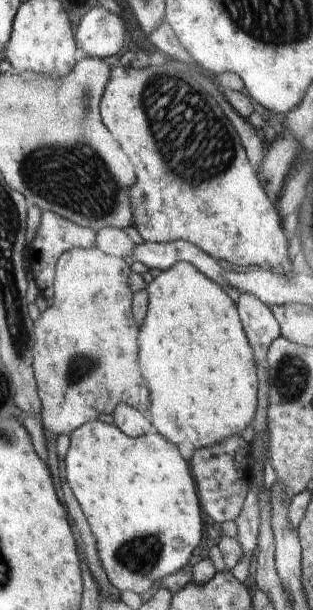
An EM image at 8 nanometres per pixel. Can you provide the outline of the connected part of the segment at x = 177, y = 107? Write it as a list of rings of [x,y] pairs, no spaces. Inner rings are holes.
[[[169,60],[166,65],[150,65],[142,70],[124,68],[123,66],[113,67],[100,101],[100,118],[102,119],[103,125],[105,125],[109,133],[113,136],[113,139],[125,151],[125,155],[129,157],[129,161],[135,165],[137,182],[128,189],[133,214],[132,226],[137,229],[137,233],[141,235],[145,242],[162,244],[175,240],[183,240],[196,245],[213,259],[219,261],[225,259],[225,261],[229,261],[231,265],[236,265],[237,267],[261,267],[280,276],[289,276],[291,273],[295,273],[293,271],[293,262],[289,258],[289,251],[287,250],[290,237],[283,227],[283,221],[276,208],[276,204],[269,199],[258,178],[257,171],[251,165],[247,155],[245,155],[245,149],[243,149],[243,145],[239,141],[237,131],[233,131],[231,123],[225,119],[225,115],[217,107],[215,99],[211,99],[211,95],[205,93],[203,86],[195,79],[195,76],[184,68],[184,65],[181,65],[175,60]]]

